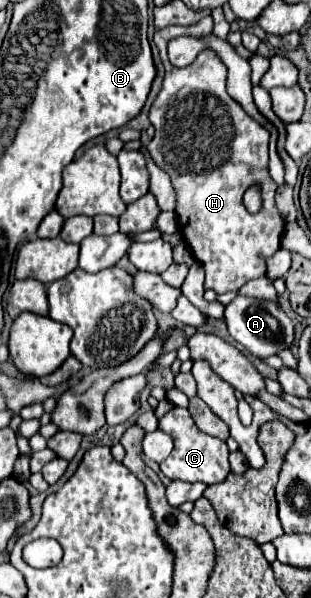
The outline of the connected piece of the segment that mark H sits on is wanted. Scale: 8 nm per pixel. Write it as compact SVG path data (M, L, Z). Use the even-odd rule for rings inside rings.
M211 17L191 27L171 25L155 31L153 41L165 65L165 81L149 111L155 137L147 149L153 161L171 177L177 193L177 223L193 257L205 269L205 289L213 289L221 295L239 291L243 283L265 277L265 261L281 249L285 225L273 203L277 185L267 171L269 133L257 121L249 119L239 103L227 95L227 67L223 67L223 61L211 49L199 53L197 59L183 69L173 67L167 59L167 43L171 39L181 35L203 39L211 33ZM253 185L261 189L263 207L259 213L249 213L243 205L243 195Z

